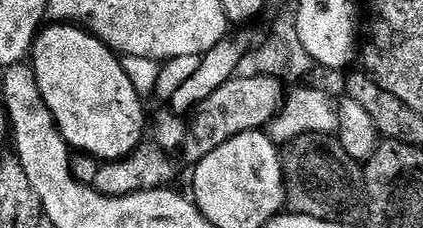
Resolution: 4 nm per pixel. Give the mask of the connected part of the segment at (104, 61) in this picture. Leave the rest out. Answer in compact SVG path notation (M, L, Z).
M50 23L37 34L33 41L32 68L34 78L42 92L48 111L52 111L58 130L62 133L67 146L71 150L79 149L90 157L99 157L102 163L121 161L129 157L135 149L143 144L142 128L148 125L148 113L142 110L143 98L138 96L136 87L132 87L132 79L124 71L121 60L114 50L93 34L69 23Z

